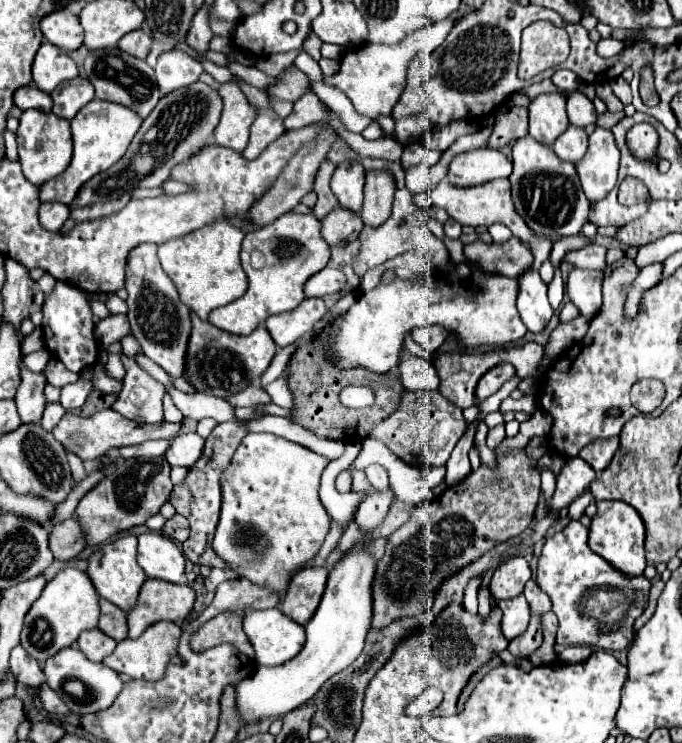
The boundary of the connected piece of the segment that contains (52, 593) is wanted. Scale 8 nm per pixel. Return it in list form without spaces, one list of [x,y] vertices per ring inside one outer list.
[[[64,568],[44,586],[40,598],[30,606],[24,618],[20,644],[30,656],[34,656],[38,662],[44,662],[58,650],[70,646],[80,636],[82,630],[96,628],[98,614],[100,614],[100,594],[96,592],[88,574],[78,568]]]

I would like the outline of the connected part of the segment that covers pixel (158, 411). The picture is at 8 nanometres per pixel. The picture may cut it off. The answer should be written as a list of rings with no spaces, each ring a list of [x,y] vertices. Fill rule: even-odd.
[[[120,354],[120,358],[126,368],[126,376],[122,380],[122,390],[118,392],[118,398],[112,404],[112,410],[142,424],[162,422],[162,398],[166,394],[166,388],[150,374],[146,374],[134,362],[134,358],[126,354]]]

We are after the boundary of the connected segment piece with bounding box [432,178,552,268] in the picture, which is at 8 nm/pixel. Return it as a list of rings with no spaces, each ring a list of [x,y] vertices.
[[[502,178],[502,180],[492,180],[488,184],[482,186],[474,186],[474,188],[456,188],[450,182],[440,182],[434,190],[432,190],[432,202],[434,206],[440,206],[448,212],[450,218],[458,220],[464,226],[490,226],[490,224],[504,224],[512,230],[512,234],[516,238],[520,238],[522,242],[526,242],[526,246],[530,248],[530,252],[534,254],[534,262],[532,266],[540,268],[540,264],[550,256],[550,248],[552,242],[548,242],[548,238],[542,238],[538,234],[534,234],[526,222],[522,220],[522,216],[514,210],[514,202],[512,202],[512,194],[510,194],[510,180]]]

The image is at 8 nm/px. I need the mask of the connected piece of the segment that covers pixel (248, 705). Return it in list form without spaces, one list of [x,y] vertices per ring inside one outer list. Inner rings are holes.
[[[386,490],[386,492],[376,492],[374,496],[366,498],[360,504],[354,522],[360,526],[362,540],[356,542],[330,570],[322,602],[316,614],[306,624],[308,640],[302,652],[296,658],[288,660],[286,664],[274,668],[258,666],[256,672],[244,682],[240,682],[240,686],[236,688],[236,708],[240,712],[242,726],[256,724],[258,720],[268,716],[278,718],[306,704],[332,674],[350,666],[362,652],[372,622],[372,582],[378,564],[378,560],[372,556],[370,550],[374,544],[372,532],[384,522],[390,502],[392,502],[392,492]]]

